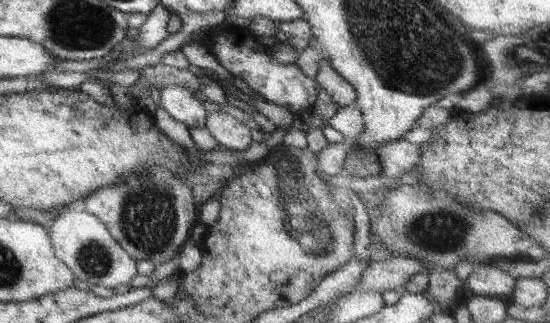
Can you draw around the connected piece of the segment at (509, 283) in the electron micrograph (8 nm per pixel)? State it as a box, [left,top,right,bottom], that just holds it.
[467,261,517,297]

